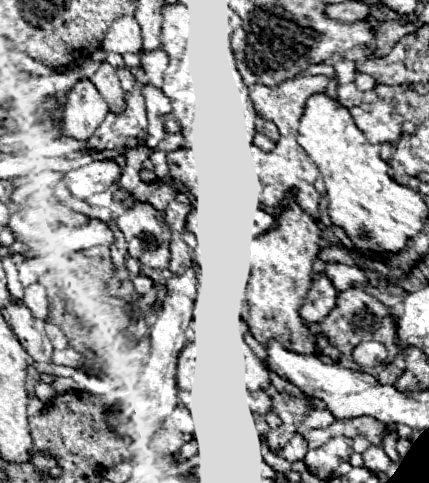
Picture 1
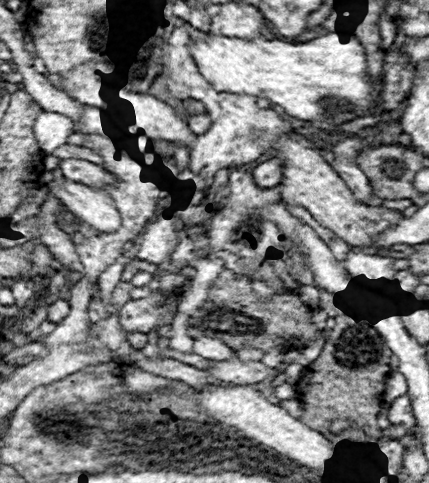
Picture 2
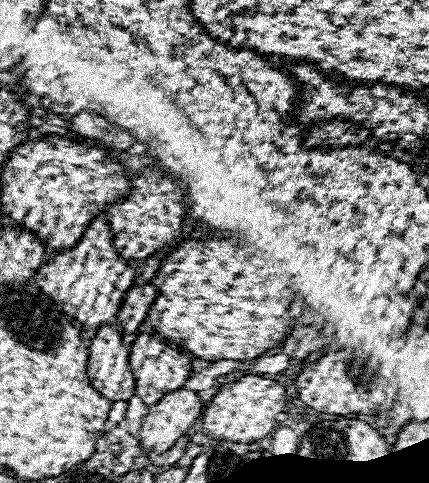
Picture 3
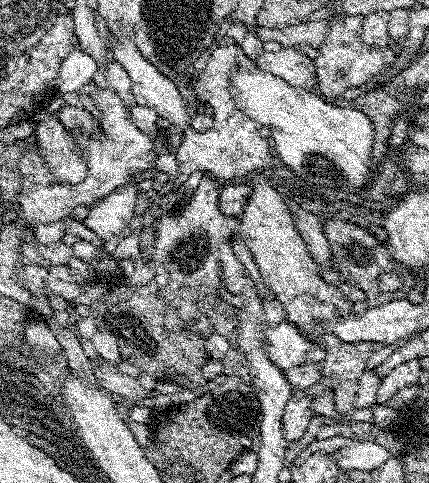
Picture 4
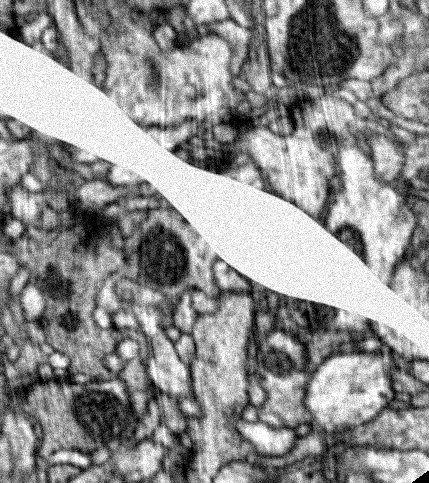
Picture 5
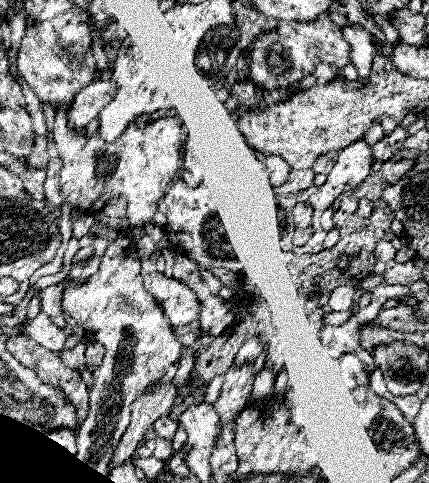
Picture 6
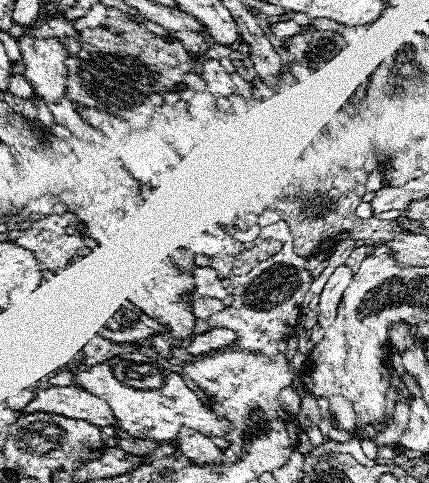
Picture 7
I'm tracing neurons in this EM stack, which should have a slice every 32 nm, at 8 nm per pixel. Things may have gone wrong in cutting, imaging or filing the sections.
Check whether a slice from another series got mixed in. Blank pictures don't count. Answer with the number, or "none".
3

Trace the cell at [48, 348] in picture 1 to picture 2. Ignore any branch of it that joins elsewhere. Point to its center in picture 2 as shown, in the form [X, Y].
[232, 371]

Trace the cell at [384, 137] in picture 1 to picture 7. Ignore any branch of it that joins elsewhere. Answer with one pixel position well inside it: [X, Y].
[202, 451]

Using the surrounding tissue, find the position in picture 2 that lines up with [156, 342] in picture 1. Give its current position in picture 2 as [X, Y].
[330, 286]

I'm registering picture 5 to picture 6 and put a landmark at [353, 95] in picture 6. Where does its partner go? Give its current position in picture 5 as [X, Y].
[229, 407]

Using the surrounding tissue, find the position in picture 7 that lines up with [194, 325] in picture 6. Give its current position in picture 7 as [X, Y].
[350, 259]

